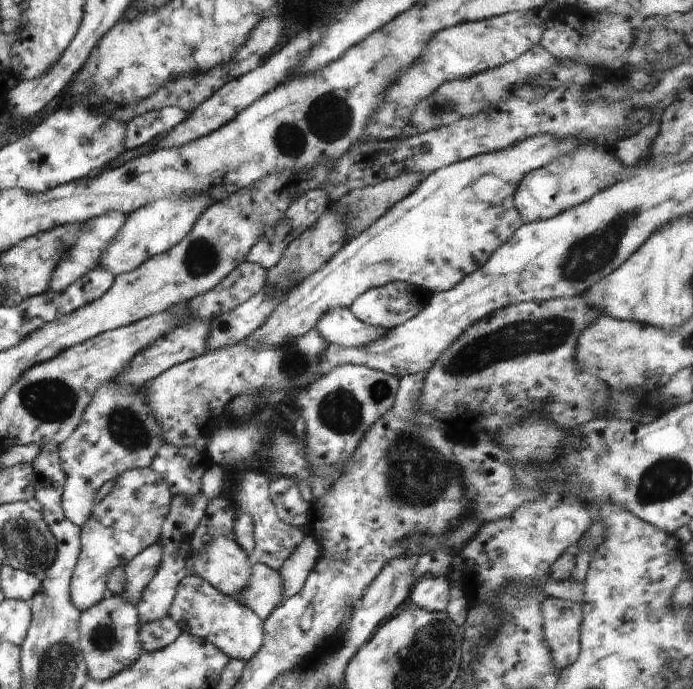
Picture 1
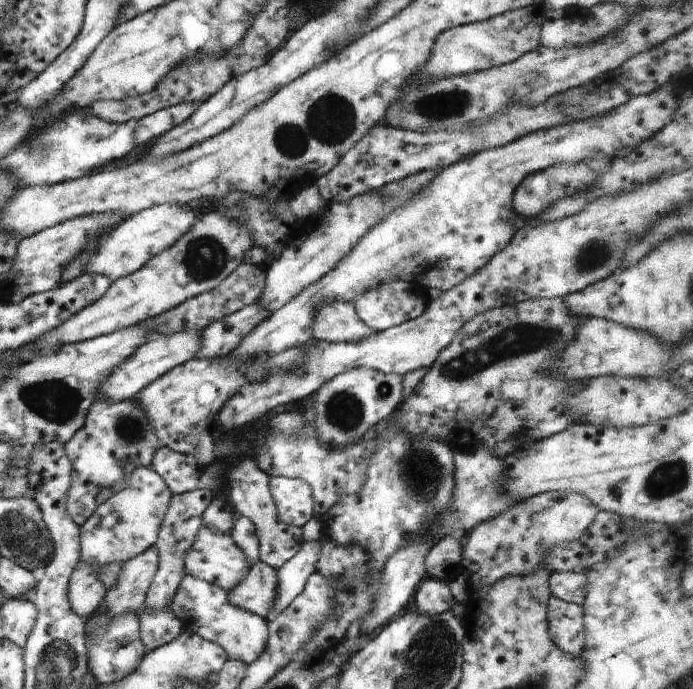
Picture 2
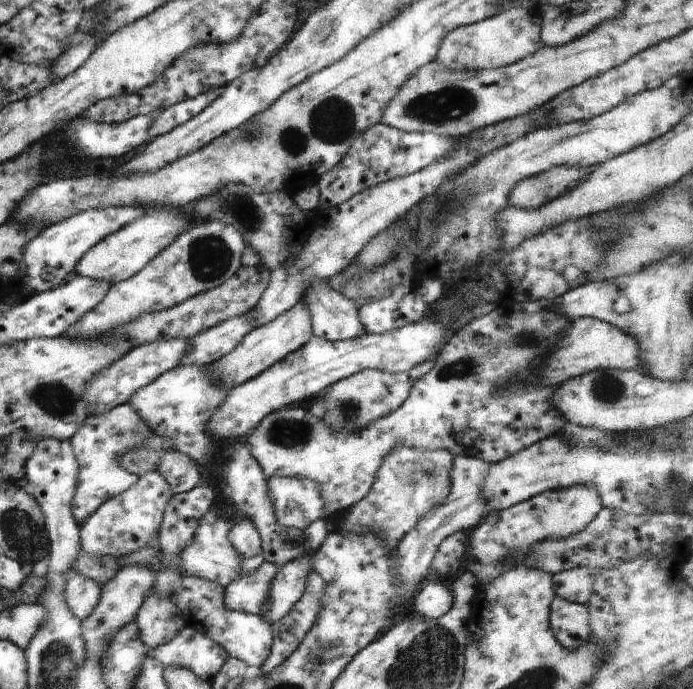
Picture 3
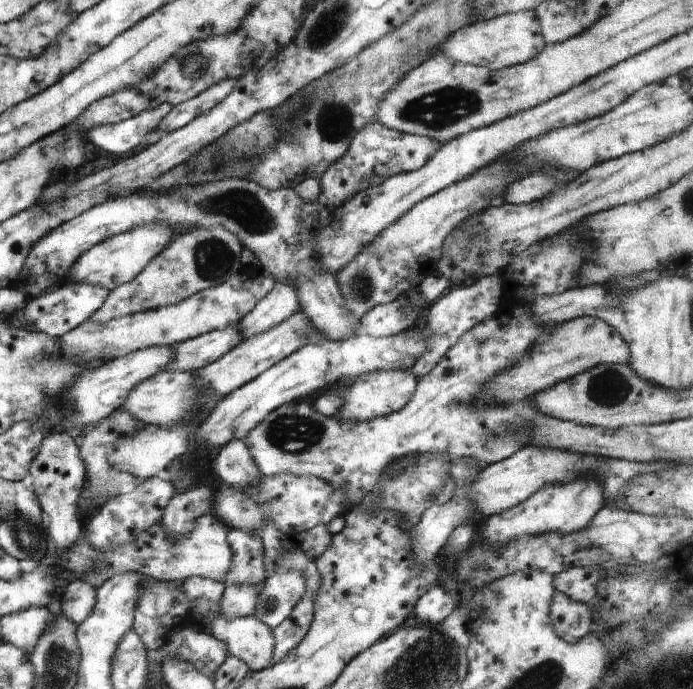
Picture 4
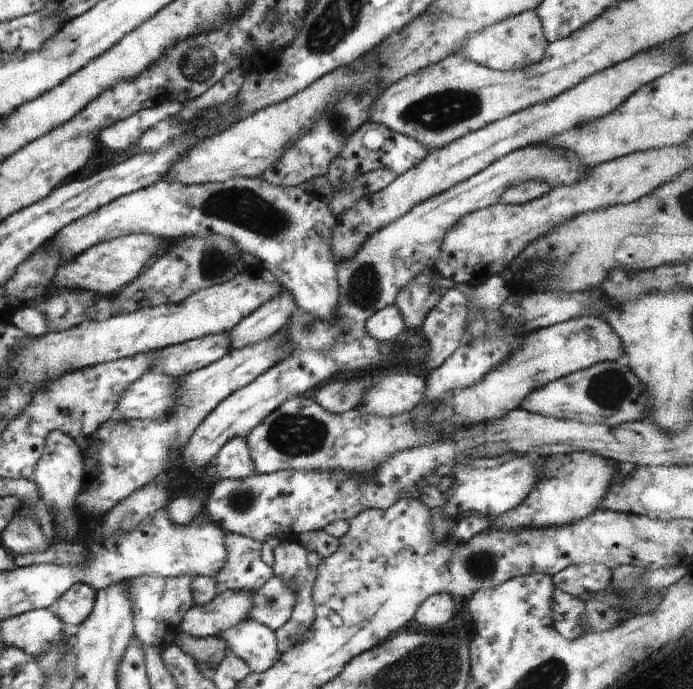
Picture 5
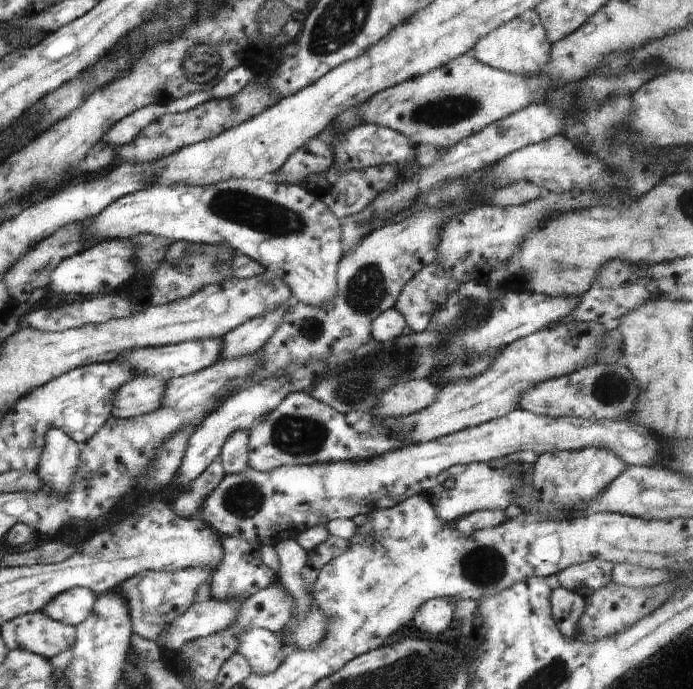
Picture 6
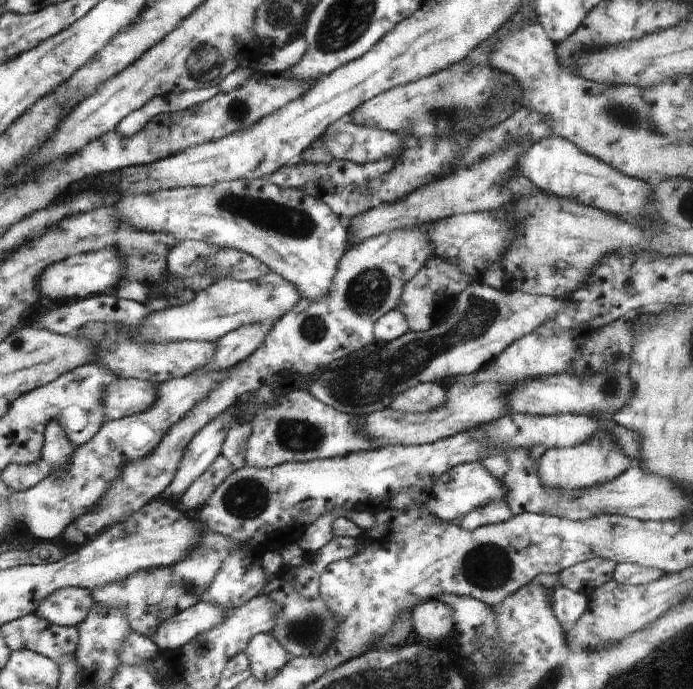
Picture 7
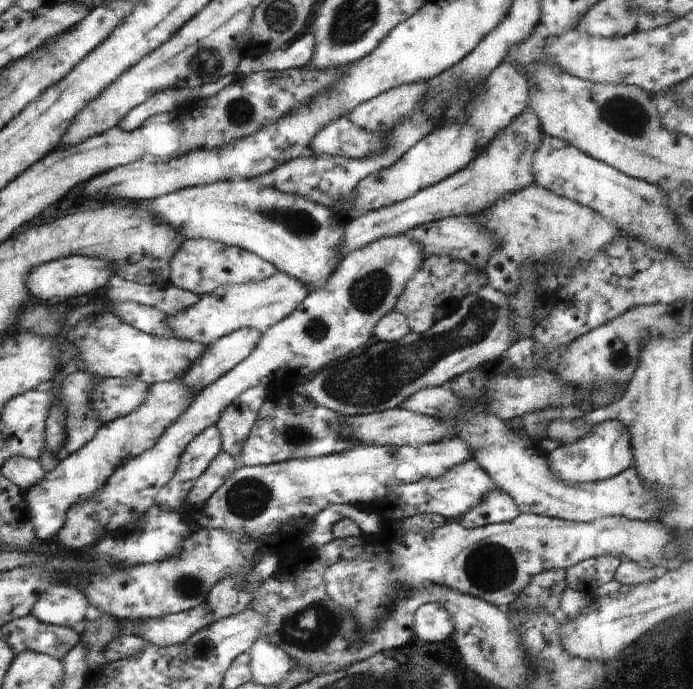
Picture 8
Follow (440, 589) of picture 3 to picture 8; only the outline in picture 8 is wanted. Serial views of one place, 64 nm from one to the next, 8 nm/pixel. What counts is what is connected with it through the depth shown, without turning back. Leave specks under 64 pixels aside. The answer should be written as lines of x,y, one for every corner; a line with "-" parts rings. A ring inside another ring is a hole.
439,603
422,604
414,614
414,636
434,644
444,642
454,634
452,616

